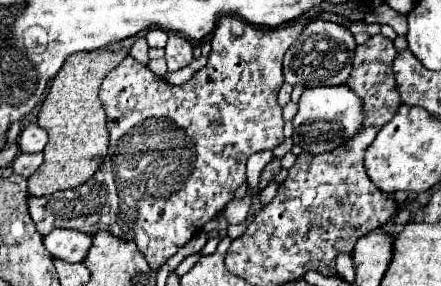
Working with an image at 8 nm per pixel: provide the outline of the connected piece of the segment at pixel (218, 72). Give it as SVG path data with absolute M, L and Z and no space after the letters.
M223 16L219 20L219 24L215 28L215 34L213 34L213 40L211 40L213 48L211 48L207 66L201 68L189 82L185 82L181 86L173 86L173 84L165 82L165 78L155 76L147 66L143 66L143 64L135 62L135 58L127 56L115 70L111 70L105 76L105 80L103 80L103 84L99 88L99 98L101 98L103 110L107 114L107 130L111 134L109 154L107 154L105 162L101 164L97 174L79 188L65 190L65 192L55 192L49 198L47 196L41 196L41 198L31 196L29 198L29 212L31 212L31 218L33 218L35 226L37 226L37 230L43 236L49 234L53 228L73 228L73 230L79 230L79 232L85 232L85 234L91 234L91 236L97 230L107 230L107 232L115 234L117 238L135 240L139 252L145 256L149 266L153 270L159 270L159 266L169 256L173 256L181 246L185 246L203 228L203 224L207 224L213 216L223 212L227 202L233 200L235 188L247 180L245 178L245 162L247 162L247 158L251 154L255 154L255 152L261 152L261 150L273 150L285 140L285 136L283 136L283 114L281 114L281 106L277 104L277 92L279 92L281 84L283 84L281 60L283 60L283 54L287 52L287 48L299 38L301 32L303 32L303 24L299 24L299 22L291 22L291 24L285 24L285 26L279 26L279 28L257 28L257 26L253 26L253 24L249 24L249 22L241 20L241 18Z

